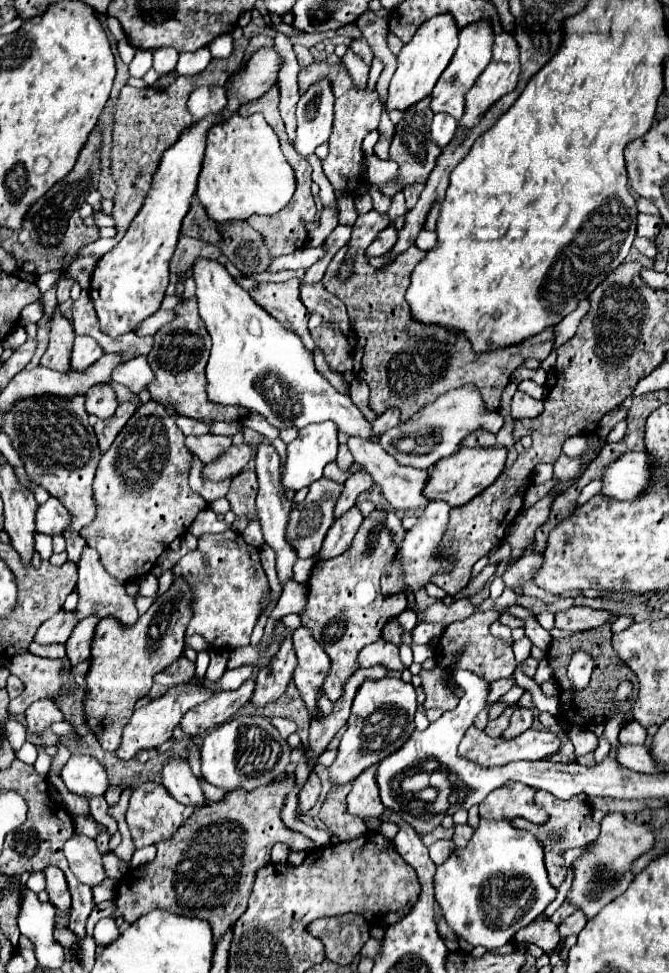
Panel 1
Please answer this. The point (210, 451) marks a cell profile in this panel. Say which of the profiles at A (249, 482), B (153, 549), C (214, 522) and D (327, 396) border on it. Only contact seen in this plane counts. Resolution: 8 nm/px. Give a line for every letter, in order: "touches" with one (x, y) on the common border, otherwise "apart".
A: apart
B: touches (187, 447)
C: apart
D: apart

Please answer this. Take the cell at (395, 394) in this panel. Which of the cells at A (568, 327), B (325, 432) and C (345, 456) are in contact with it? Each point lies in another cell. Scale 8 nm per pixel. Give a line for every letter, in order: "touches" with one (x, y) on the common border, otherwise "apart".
A: touches (553, 337)
B: apart
C: apart

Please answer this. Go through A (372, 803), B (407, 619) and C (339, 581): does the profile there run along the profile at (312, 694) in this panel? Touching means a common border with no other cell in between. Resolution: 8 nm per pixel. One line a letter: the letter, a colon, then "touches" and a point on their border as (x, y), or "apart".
A: apart
B: apart
C: touches (323, 650)

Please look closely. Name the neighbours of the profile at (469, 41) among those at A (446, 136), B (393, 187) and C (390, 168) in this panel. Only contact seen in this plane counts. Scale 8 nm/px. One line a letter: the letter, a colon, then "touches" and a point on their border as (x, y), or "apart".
A: touches (447, 114)
B: touches (429, 106)
C: apart

